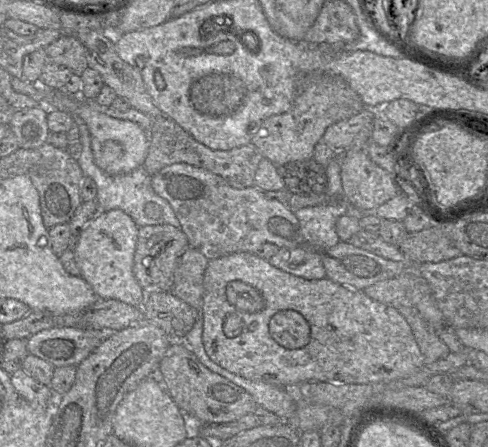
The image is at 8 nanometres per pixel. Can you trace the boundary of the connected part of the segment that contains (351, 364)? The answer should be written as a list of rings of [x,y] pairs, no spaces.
[[[234,253],[209,260],[203,283],[203,345],[210,359],[222,368],[250,380],[285,387],[303,381],[335,384],[367,384],[389,382],[410,376],[424,365],[424,357],[405,318],[393,307],[368,297],[363,290],[333,282],[329,278],[306,280],[284,272],[255,253]]]

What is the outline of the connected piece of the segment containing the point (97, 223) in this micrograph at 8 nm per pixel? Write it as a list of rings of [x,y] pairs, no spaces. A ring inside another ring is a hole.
[[[123,210],[103,212],[93,219],[75,239],[73,251],[81,277],[92,287],[98,298],[116,299],[142,308],[146,293],[133,273],[134,255],[139,227]]]

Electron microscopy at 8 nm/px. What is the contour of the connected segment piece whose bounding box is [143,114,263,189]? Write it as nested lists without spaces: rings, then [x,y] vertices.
[[[159,114],[152,117],[150,146],[143,166],[153,177],[166,166],[176,163],[186,163],[204,168],[220,176],[231,186],[238,189],[244,189],[254,186],[256,171],[262,158],[263,155],[252,143],[231,150],[210,149],[198,142],[173,119],[164,114]]]

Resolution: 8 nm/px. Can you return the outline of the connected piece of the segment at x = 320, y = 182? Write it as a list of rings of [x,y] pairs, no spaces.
[[[311,159],[278,166],[285,189],[292,194],[318,195],[326,193],[326,168]]]

